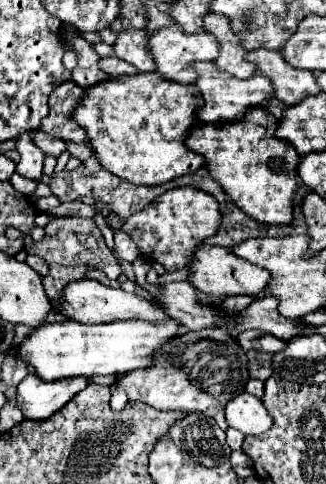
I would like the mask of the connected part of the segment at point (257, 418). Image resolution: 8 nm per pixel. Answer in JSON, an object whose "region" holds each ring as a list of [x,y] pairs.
{"region":[[[242,392],[240,396],[232,398],[226,404],[224,412],[228,426],[240,430],[242,434],[258,436],[272,426],[272,418],[268,416],[262,402],[248,392]]]}

